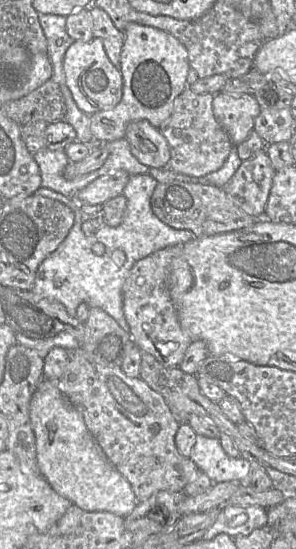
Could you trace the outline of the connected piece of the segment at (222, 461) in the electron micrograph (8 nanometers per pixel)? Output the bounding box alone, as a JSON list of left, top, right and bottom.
[190,434,252,486]

